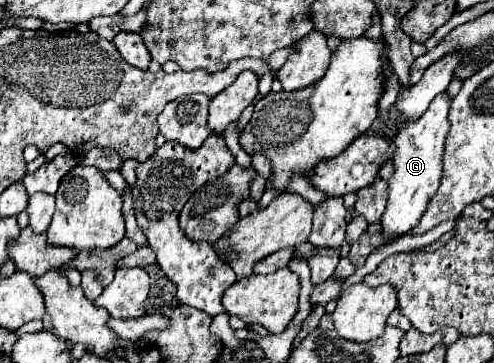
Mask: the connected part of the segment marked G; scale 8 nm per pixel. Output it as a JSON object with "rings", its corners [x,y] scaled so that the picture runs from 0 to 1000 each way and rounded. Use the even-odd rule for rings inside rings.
{"rings":[[[897,253],[868,287],[860,314],[844,336],[812,353],[812,364],[796,386],[800,424],[796,424],[791,446],[800,457],[800,474],[787,490],[783,573],[779,573],[779,590],[771,595],[771,639],[783,661],[800,661],[800,656],[824,645],[828,634],[836,634],[848,617],[856,584],[864,579],[864,562],[872,556],[877,534],[889,518],[893,468],[897,468],[897,446],[893,446],[897,391],[909,364],[909,331],[905,331],[909,287],[913,287],[913,275]]]}

